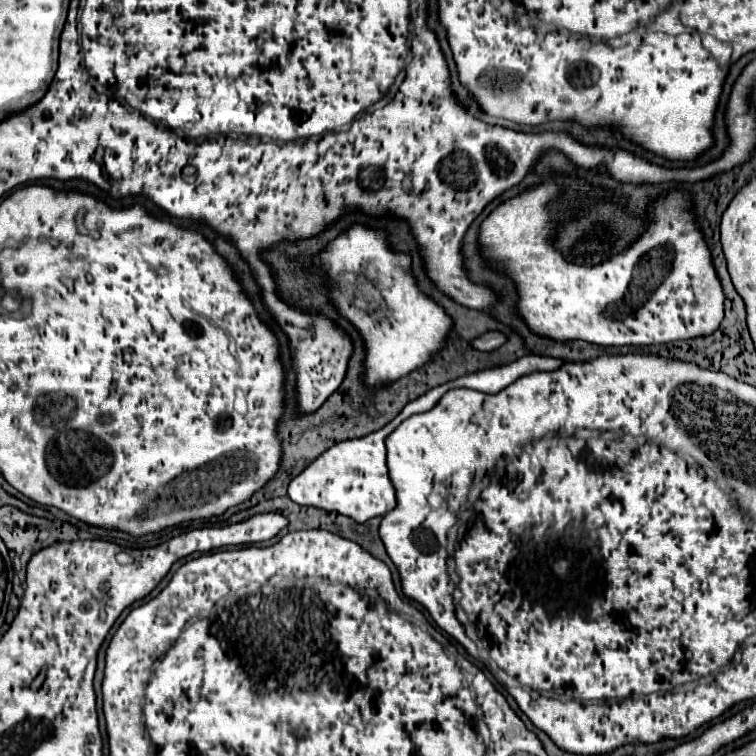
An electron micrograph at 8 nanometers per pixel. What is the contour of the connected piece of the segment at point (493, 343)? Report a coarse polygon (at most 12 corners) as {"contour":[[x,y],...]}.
{"contour":[[488,331],[472,345],[480,351],[494,351],[508,339],[500,331]]}

